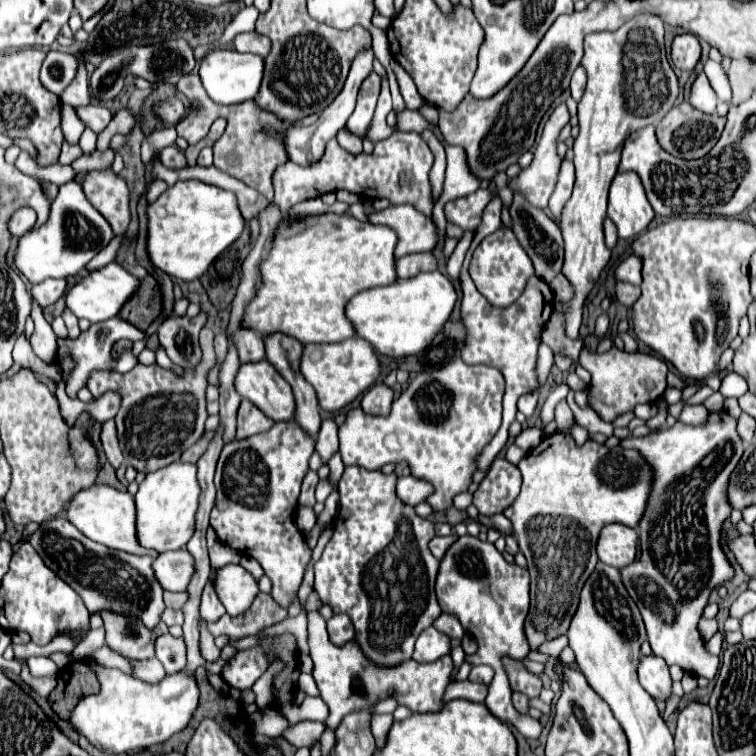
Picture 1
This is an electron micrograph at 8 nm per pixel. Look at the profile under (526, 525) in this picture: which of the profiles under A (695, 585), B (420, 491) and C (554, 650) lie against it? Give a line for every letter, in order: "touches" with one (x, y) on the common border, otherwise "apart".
A: touches (650, 478)
B: apart
C: touches (551, 639)

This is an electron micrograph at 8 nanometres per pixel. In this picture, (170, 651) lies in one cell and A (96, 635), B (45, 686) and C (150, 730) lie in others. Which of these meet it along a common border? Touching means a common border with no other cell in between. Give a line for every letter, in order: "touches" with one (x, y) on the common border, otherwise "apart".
A: apart
B: apart
C: touches (174, 673)

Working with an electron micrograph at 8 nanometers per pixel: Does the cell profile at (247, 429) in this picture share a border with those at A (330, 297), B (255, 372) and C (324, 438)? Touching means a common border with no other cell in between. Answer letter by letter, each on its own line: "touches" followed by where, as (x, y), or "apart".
A: apart
B: touches (258, 408)
C: apart

